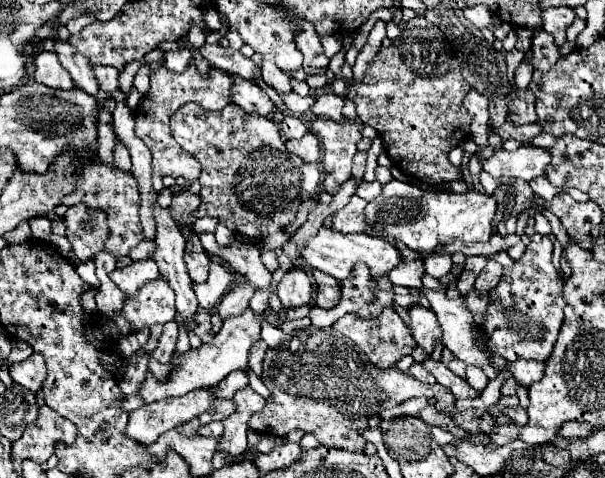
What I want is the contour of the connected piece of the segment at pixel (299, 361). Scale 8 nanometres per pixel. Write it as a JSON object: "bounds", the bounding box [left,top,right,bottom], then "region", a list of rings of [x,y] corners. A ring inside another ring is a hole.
{"bounds":[250,325,456,453],"region":[[[310,325],[286,335],[276,349],[266,351],[262,381],[270,389],[272,399],[266,401],[262,411],[250,417],[250,429],[274,437],[286,437],[290,431],[302,429],[314,435],[324,447],[350,449],[352,453],[364,451],[366,439],[362,433],[366,431],[366,421],[384,407],[412,397],[434,399],[438,411],[454,411],[456,403],[450,389],[438,383],[426,385],[398,369],[378,369],[366,359],[360,347],[334,327],[318,329]]]}

